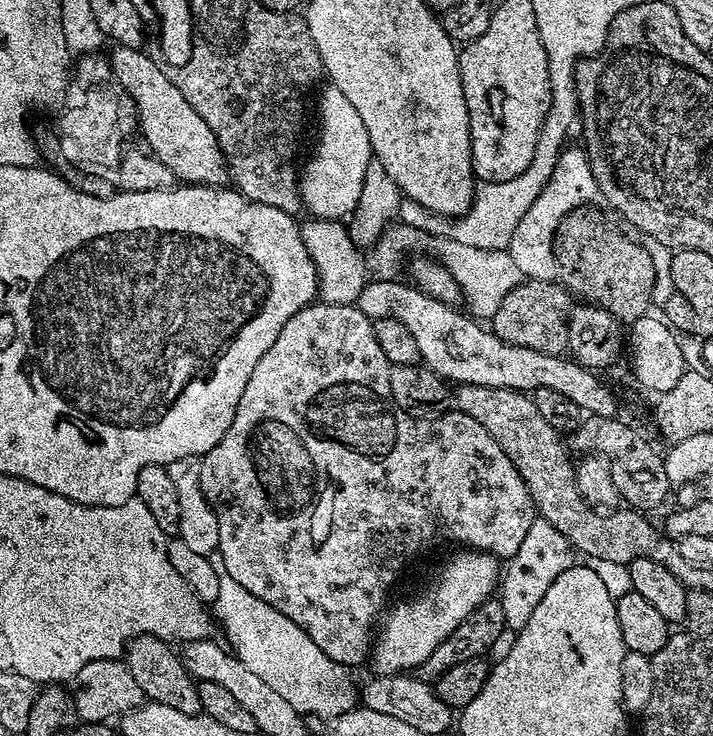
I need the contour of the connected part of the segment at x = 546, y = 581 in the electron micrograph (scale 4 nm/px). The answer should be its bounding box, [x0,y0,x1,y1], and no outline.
[498,518,574,629]

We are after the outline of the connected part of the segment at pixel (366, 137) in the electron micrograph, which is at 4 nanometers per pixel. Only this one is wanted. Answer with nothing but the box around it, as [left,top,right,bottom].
[298,86,372,221]

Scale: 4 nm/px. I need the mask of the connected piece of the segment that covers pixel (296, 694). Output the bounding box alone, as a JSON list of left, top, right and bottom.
[220,572,358,717]

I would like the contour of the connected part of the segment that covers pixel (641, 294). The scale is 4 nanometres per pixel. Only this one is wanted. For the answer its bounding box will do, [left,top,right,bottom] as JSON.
[555,211,658,326]

